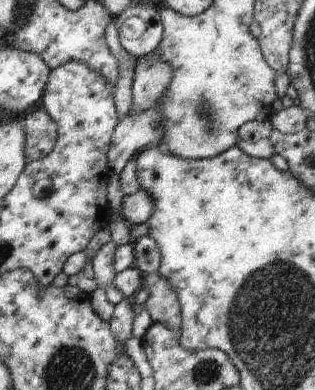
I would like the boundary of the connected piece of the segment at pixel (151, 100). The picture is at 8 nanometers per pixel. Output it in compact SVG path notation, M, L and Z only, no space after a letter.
M152 55L142 57L136 62L133 79L132 114L141 114L155 107L166 91L173 71L169 64Z

